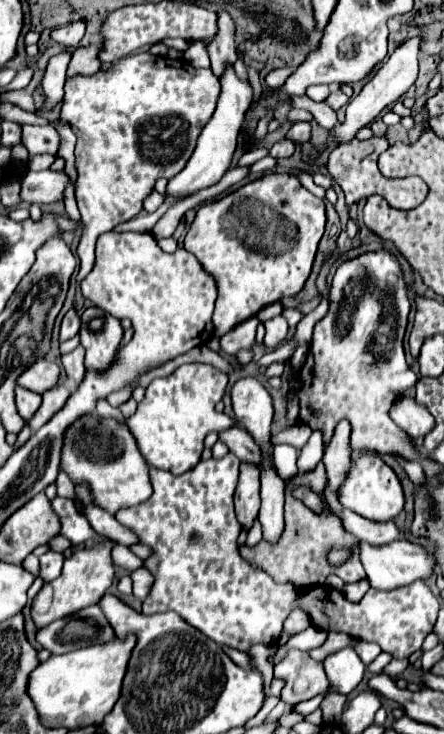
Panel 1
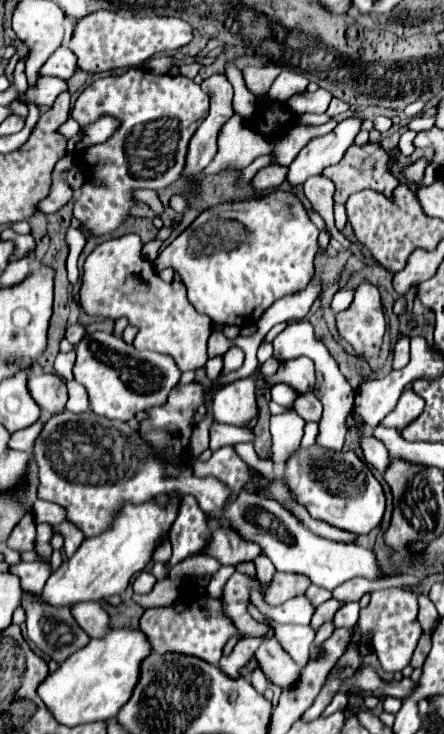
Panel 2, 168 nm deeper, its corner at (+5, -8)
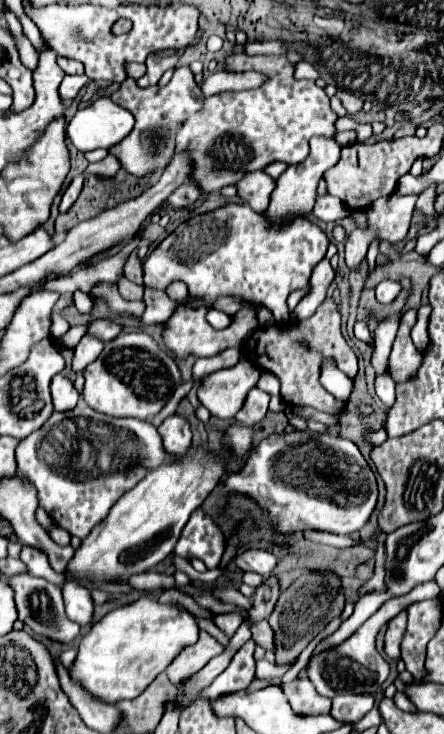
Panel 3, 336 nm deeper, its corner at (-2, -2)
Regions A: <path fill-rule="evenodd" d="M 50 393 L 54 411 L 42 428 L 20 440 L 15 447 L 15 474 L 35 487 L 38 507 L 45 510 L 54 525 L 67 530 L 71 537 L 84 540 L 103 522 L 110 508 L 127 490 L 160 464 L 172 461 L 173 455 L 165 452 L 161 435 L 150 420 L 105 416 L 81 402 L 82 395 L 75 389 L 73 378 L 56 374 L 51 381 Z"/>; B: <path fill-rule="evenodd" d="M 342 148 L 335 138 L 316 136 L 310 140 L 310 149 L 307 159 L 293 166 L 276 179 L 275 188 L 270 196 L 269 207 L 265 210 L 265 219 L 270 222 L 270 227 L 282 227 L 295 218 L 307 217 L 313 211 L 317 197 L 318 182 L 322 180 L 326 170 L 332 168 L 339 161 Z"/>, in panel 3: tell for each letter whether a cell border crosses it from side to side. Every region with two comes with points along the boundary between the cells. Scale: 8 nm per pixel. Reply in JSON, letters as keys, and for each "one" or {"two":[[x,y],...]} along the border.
{"A":{"two":[[80,402],[68,411],[54,411]]},"B":"one"}

